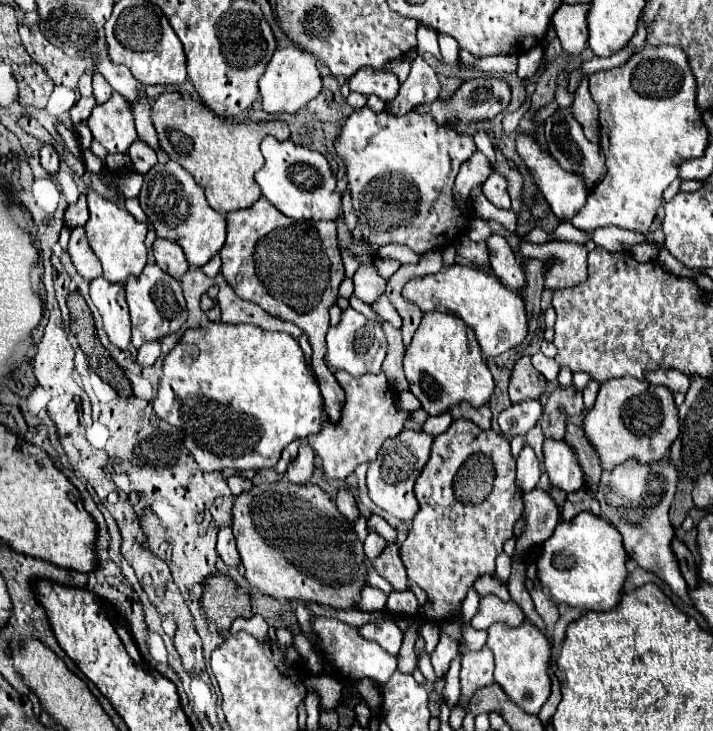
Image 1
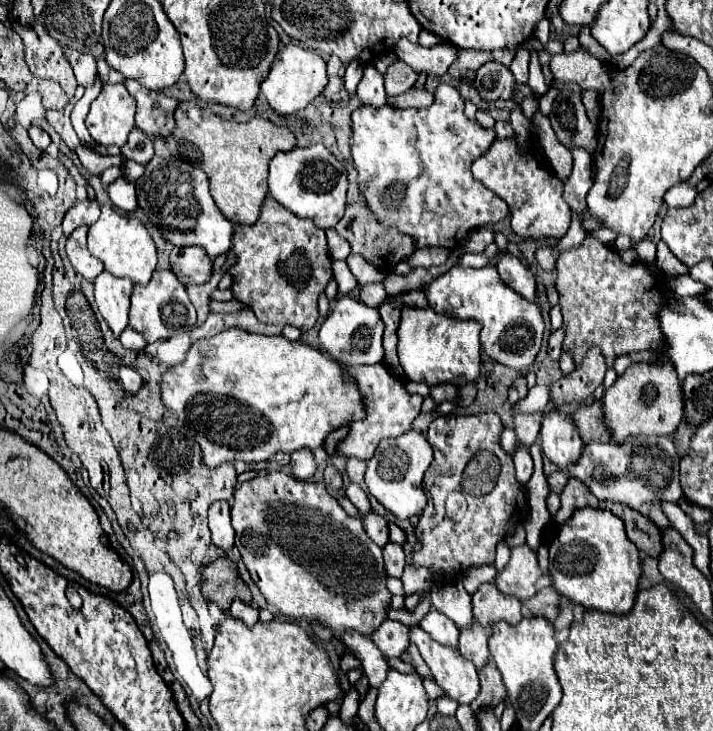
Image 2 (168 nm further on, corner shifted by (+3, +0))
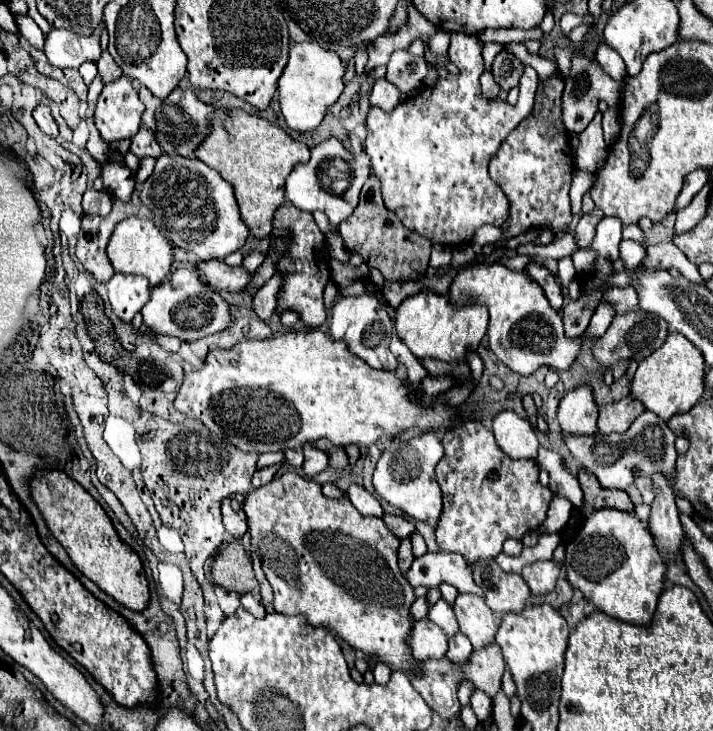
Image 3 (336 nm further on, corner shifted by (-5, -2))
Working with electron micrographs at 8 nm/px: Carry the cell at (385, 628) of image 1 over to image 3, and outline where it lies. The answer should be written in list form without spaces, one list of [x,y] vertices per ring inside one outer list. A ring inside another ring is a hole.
[[[428,618],[418,620],[408,636],[410,652],[416,660],[426,660],[426,658],[442,658],[448,648],[448,638],[444,632],[434,626]]]

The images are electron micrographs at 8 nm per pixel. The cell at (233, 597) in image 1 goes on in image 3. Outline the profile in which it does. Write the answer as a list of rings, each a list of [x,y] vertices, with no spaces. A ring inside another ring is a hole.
[[[240,540],[222,546],[212,562],[212,580],[216,586],[226,590],[238,590],[240,594],[258,594],[258,580],[252,572],[250,554],[244,550]]]

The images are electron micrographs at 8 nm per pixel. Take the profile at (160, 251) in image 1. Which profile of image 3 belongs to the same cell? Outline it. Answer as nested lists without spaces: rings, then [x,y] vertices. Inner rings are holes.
[[[202,260],[202,262],[196,262],[196,268],[202,276],[202,280],[206,284],[210,284],[210,288],[214,288],[216,292],[240,292],[248,282],[250,282],[250,276],[248,272],[238,266],[238,268],[232,268],[232,266],[226,266],[222,260]]]

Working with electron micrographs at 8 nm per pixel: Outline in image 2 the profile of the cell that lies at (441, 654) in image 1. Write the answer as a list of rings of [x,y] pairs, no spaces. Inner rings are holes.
[[[434,608],[422,618],[420,628],[424,632],[428,632],[430,638],[436,640],[436,642],[440,642],[440,644],[446,644],[446,646],[456,646],[458,644],[460,630],[452,624],[450,618],[446,618],[444,614],[436,612]]]

